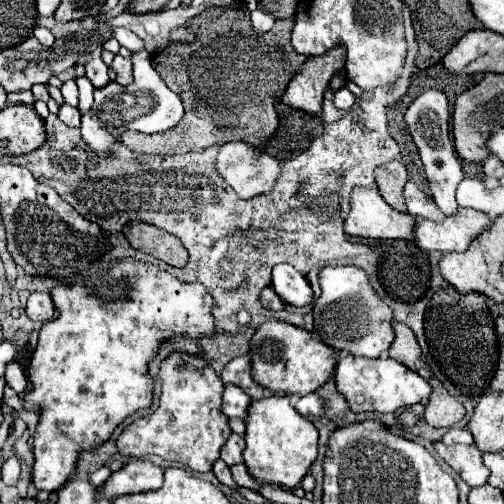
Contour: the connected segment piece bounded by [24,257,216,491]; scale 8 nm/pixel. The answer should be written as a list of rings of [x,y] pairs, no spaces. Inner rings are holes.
[[[116,259],[112,261],[110,265],[110,271],[104,275],[104,277],[90,277],[90,279],[78,279],[76,283],[70,283],[70,285],[56,285],[52,291],[52,301],[54,301],[54,307],[58,311],[58,317],[54,321],[46,321],[44,327],[40,329],[40,337],[38,337],[38,345],[36,345],[36,351],[34,351],[34,357],[30,361],[30,385],[32,389],[26,391],[24,395],[24,401],[26,403],[32,403],[38,407],[38,413],[40,413],[40,421],[38,421],[38,427],[36,427],[36,433],[34,433],[34,469],[32,469],[32,483],[36,485],[36,489],[44,489],[44,491],[58,491],[66,481],[68,477],[72,475],[72,471],[76,469],[78,465],[78,459],[84,451],[88,449],[96,449],[100,447],[102,443],[106,443],[110,439],[110,435],[114,433],[114,429],[126,419],[130,417],[132,413],[136,413],[138,409],[146,409],[152,405],[152,391],[154,391],[154,379],[150,377],[148,373],[148,363],[150,359],[156,357],[158,349],[162,343],[178,337],[178,335],[186,335],[190,339],[200,339],[200,337],[212,337],[214,331],[216,331],[216,325],[214,325],[214,315],[212,315],[212,307],[214,307],[214,299],[212,295],[206,291],[204,285],[200,283],[184,283],[176,277],[172,277],[170,273],[166,271],[160,271],[158,267],[154,267],[152,263],[142,263],[142,261],[136,261],[136,259]],[[112,281],[120,281],[120,283],[126,283],[128,285],[128,297],[124,299],[116,299],[116,301],[106,301],[104,297],[98,295],[98,287],[100,285],[106,285],[106,283],[112,283]]]

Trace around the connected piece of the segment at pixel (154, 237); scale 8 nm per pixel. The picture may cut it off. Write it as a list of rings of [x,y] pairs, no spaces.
[[[134,221],[124,227],[124,235],[134,249],[144,251],[172,267],[184,267],[188,261],[188,251],[182,241],[164,229]]]

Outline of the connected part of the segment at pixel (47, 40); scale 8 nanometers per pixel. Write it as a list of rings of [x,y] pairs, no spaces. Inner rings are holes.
[[[36,27],[34,29],[34,37],[38,39],[38,43],[42,45],[42,47],[52,47],[54,45],[54,37],[52,37],[52,33],[46,29],[46,27]]]

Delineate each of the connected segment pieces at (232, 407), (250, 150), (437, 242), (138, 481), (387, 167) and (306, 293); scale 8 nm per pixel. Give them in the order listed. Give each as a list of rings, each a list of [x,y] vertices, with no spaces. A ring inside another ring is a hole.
[[[224,385],[222,393],[222,411],[226,417],[246,417],[246,411],[250,407],[250,397],[236,385]]]
[[[232,141],[232,143],[226,143],[220,147],[218,157],[216,157],[216,171],[238,193],[240,199],[252,199],[252,197],[270,193],[282,173],[280,163],[274,157],[270,157],[268,153],[264,153],[244,141]]]
[[[460,207],[454,215],[446,217],[444,221],[436,223],[436,221],[428,221],[428,219],[420,219],[418,227],[416,227],[416,245],[420,245],[420,249],[424,251],[442,251],[442,253],[450,253],[450,251],[466,251],[468,245],[484,231],[492,225],[492,219],[476,209],[466,209]]]
[[[130,461],[120,471],[112,473],[106,479],[106,483],[98,489],[98,493],[108,501],[114,501],[116,497],[122,495],[160,489],[162,481],[164,481],[164,469],[160,469],[158,465],[146,461]]]
[[[390,161],[390,163],[376,167],[374,177],[376,177],[376,185],[378,185],[384,201],[390,207],[394,207],[396,211],[406,211],[404,197],[402,197],[402,189],[408,181],[406,167],[400,161]]]
[[[280,263],[272,271],[272,287],[282,297],[284,303],[294,307],[304,307],[312,303],[312,287],[304,275],[300,275],[292,265]]]

